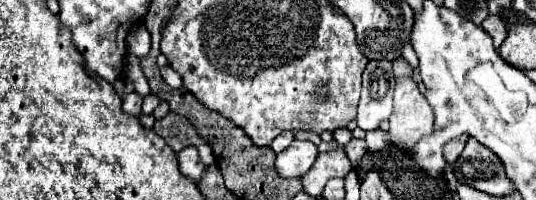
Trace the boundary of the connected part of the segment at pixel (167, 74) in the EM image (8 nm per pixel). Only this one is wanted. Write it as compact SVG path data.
M169 66L161 68L161 76L171 89L180 89L182 87L181 76L177 72L173 72Z

